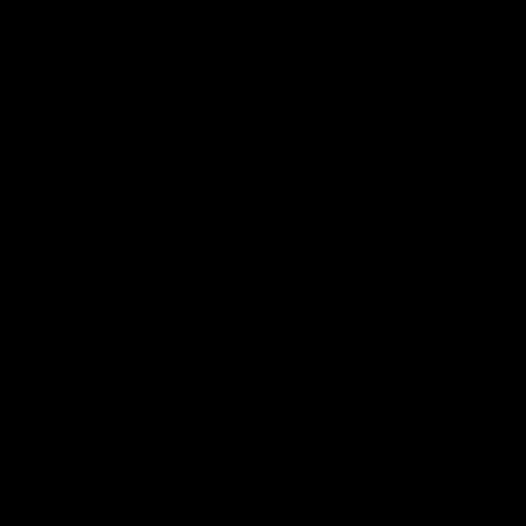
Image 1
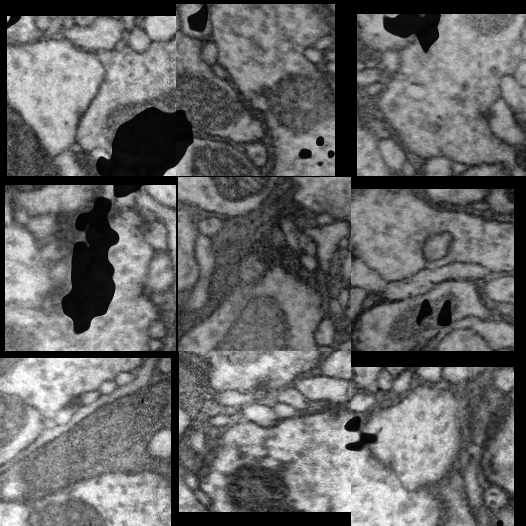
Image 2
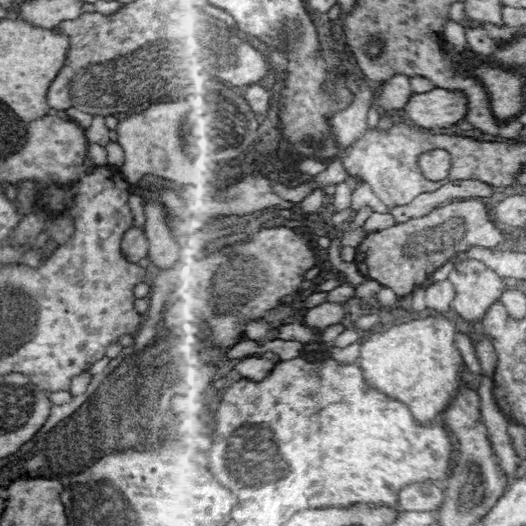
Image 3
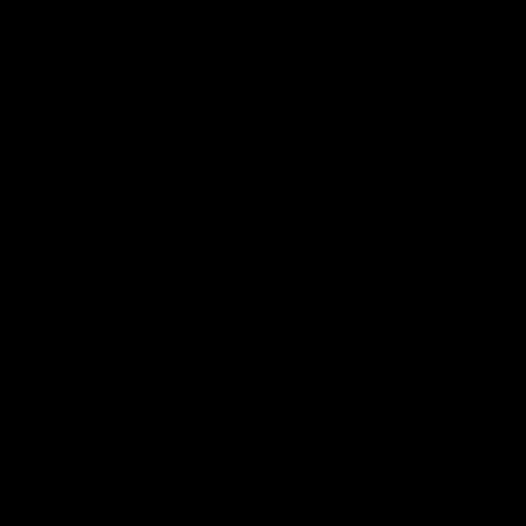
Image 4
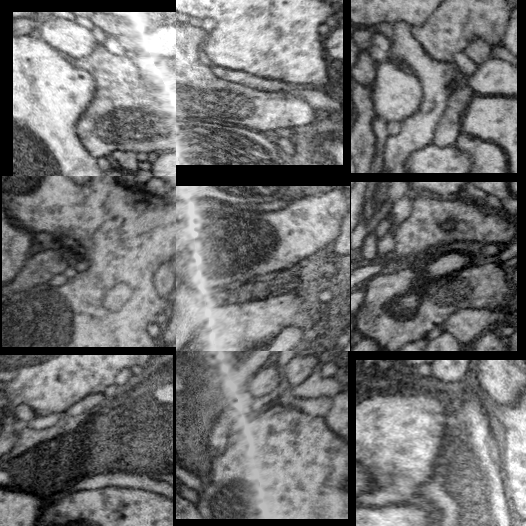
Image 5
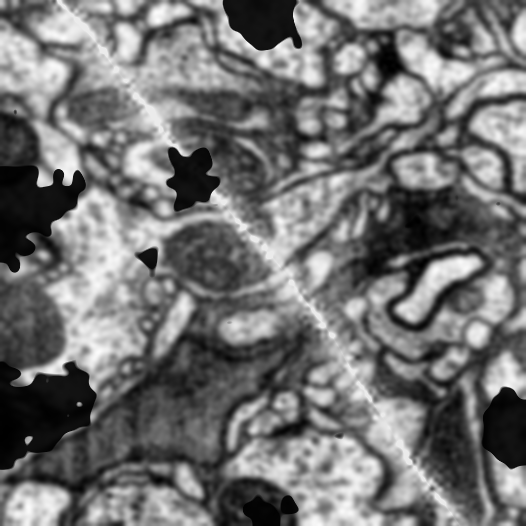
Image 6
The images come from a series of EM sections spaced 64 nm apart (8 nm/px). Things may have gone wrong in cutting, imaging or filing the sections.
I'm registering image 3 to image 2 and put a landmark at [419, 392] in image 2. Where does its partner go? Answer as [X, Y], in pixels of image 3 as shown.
[423, 316]

